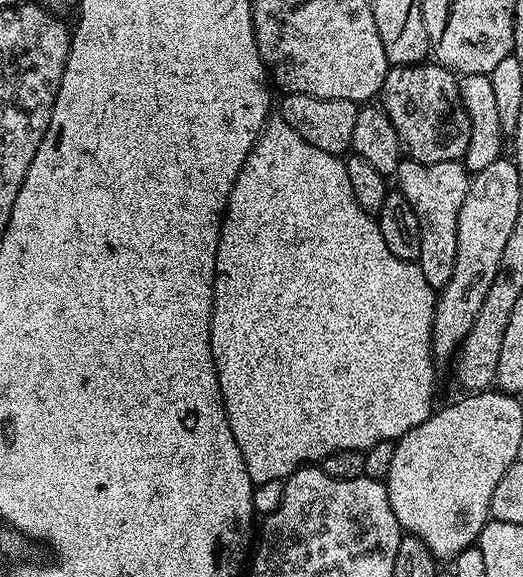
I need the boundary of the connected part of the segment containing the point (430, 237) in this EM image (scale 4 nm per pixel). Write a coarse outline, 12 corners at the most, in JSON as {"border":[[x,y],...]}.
{"border":[[456,159],[398,164],[424,281],[452,281],[471,178]]}

